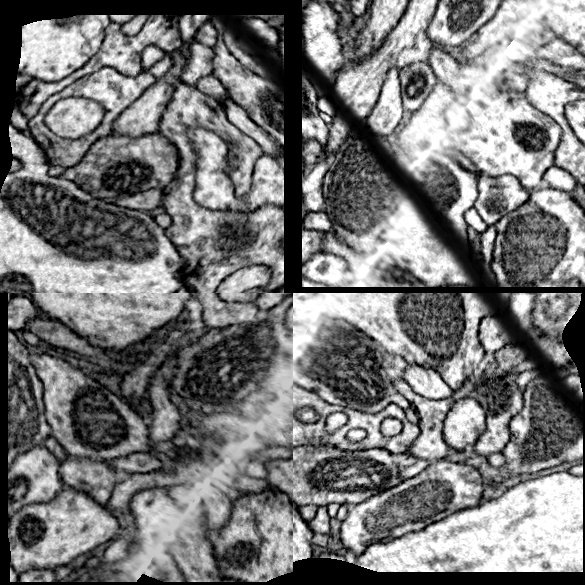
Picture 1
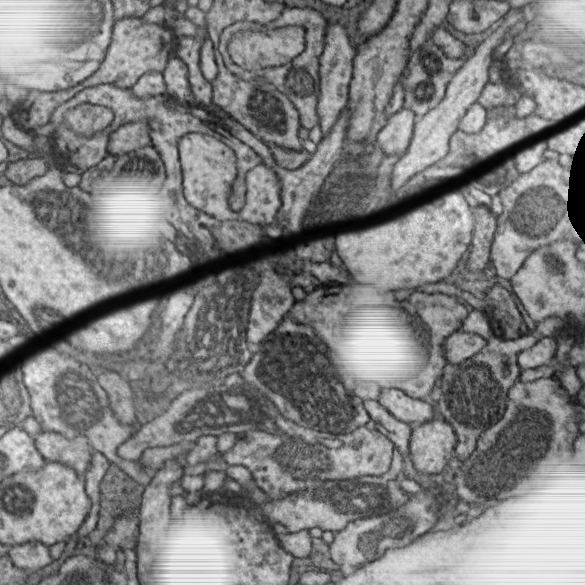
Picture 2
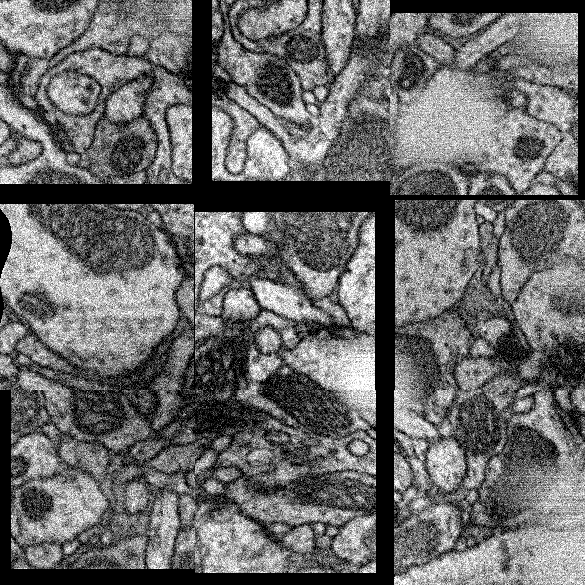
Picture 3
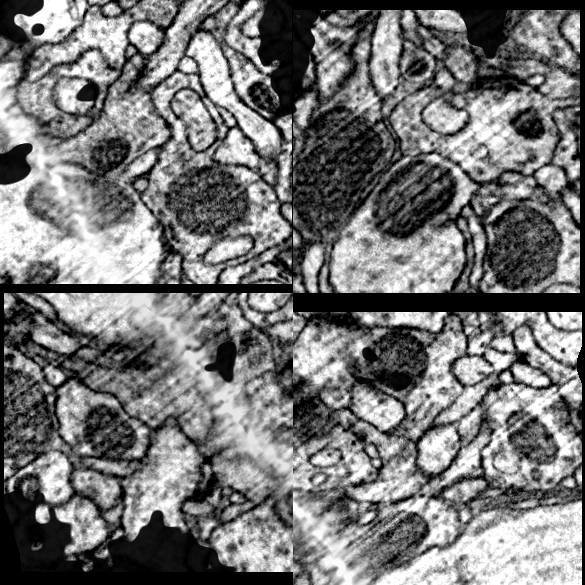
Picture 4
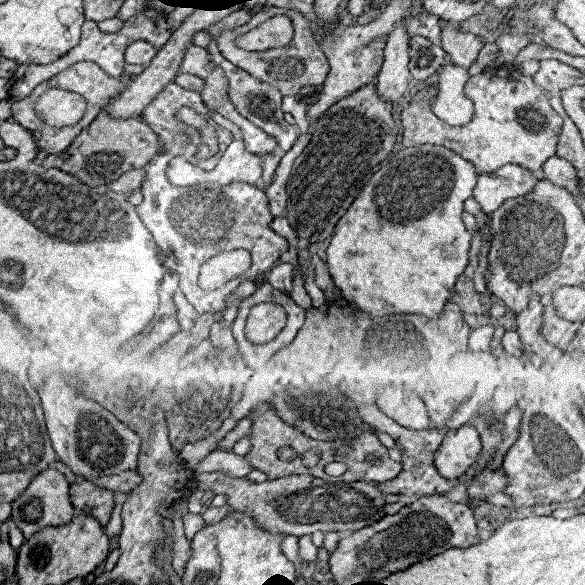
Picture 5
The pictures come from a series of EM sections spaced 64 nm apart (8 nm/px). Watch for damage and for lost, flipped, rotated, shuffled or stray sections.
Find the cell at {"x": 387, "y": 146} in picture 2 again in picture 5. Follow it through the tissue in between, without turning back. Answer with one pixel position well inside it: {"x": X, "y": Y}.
{"x": 392, "y": 81}

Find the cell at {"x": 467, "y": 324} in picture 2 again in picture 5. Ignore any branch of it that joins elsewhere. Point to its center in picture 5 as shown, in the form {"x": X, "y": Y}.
{"x": 481, "y": 339}

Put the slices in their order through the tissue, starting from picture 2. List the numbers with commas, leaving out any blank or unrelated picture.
2, 3, 1, 5, 4

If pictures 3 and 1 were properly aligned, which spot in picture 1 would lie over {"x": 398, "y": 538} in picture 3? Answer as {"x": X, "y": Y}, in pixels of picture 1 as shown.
{"x": 390, "y": 506}

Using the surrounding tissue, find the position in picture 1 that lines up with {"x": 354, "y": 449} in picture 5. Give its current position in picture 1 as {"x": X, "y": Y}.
{"x": 375, "y": 415}

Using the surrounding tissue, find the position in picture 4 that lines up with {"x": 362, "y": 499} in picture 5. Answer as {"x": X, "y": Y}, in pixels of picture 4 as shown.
{"x": 343, "y": 510}

